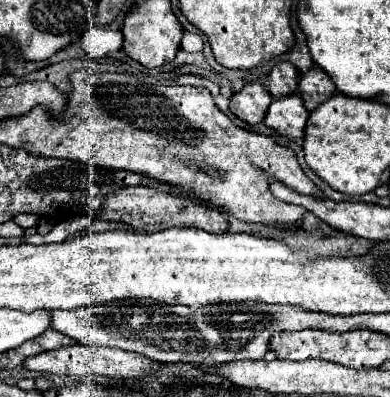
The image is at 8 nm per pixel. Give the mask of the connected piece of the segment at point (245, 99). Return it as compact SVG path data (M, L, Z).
M248 84L238 94L232 96L230 110L246 124L260 124L272 104L272 96L260 84Z

